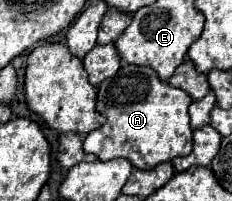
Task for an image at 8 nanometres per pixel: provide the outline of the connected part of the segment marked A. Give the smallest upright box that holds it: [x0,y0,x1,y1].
[83,64,193,170]

